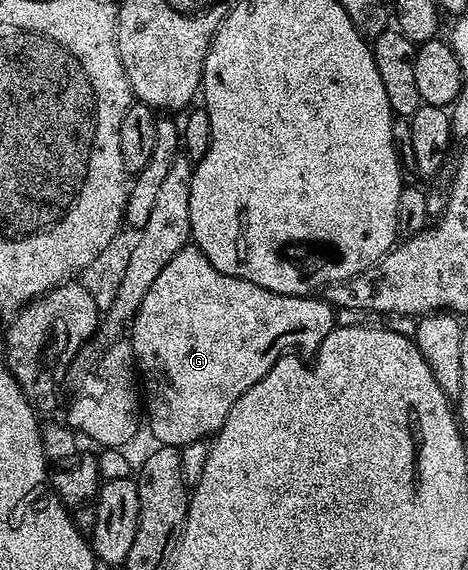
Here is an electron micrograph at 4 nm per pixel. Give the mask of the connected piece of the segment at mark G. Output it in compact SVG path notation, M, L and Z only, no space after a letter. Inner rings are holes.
M199 248L181 249L143 296L142 305L131 322L136 368L143 382L144 396L149 396L147 422L151 430L162 445L174 447L212 438L223 427L239 395L255 387L280 357L296 350L293 349L296 345L321 345L334 328L335 310L320 296L292 297L267 291L267 287L215 271Z

